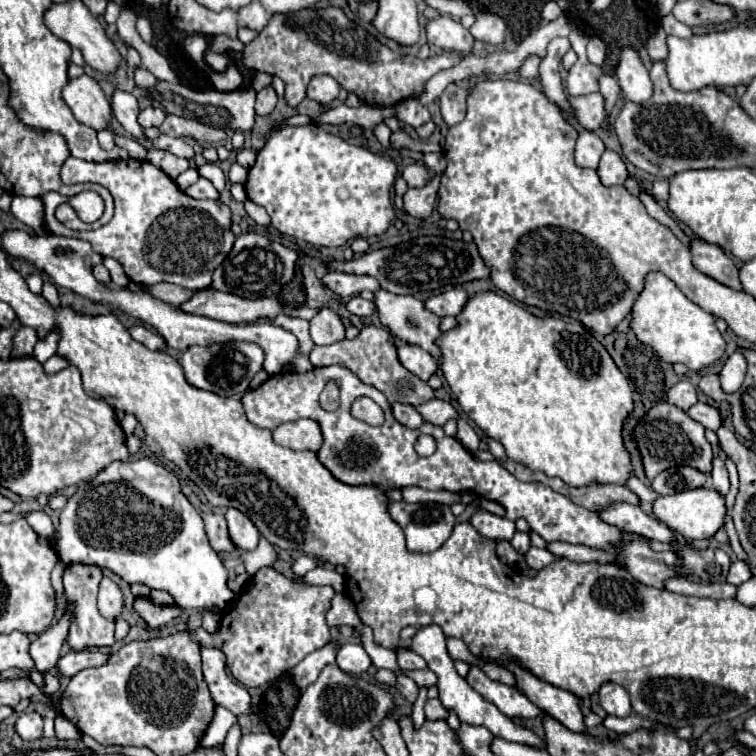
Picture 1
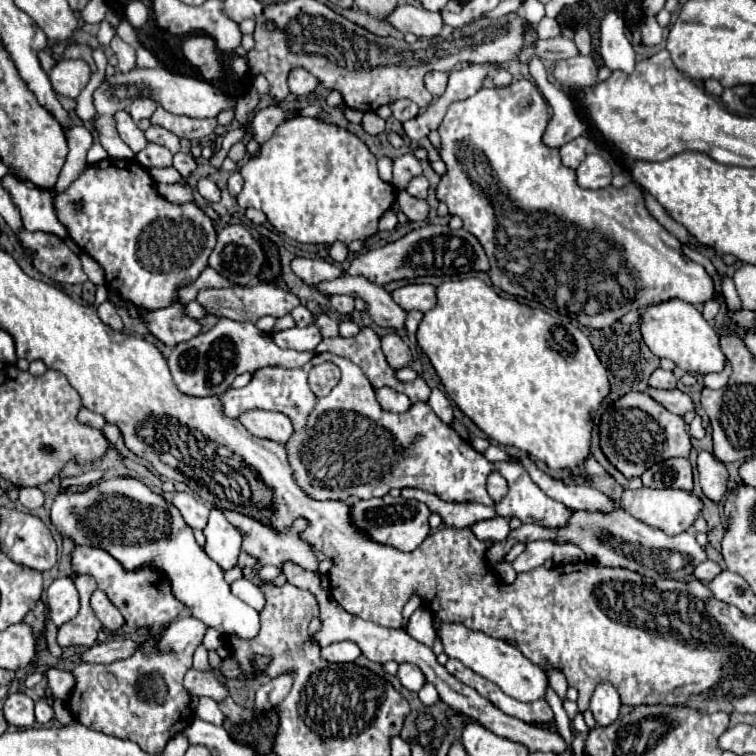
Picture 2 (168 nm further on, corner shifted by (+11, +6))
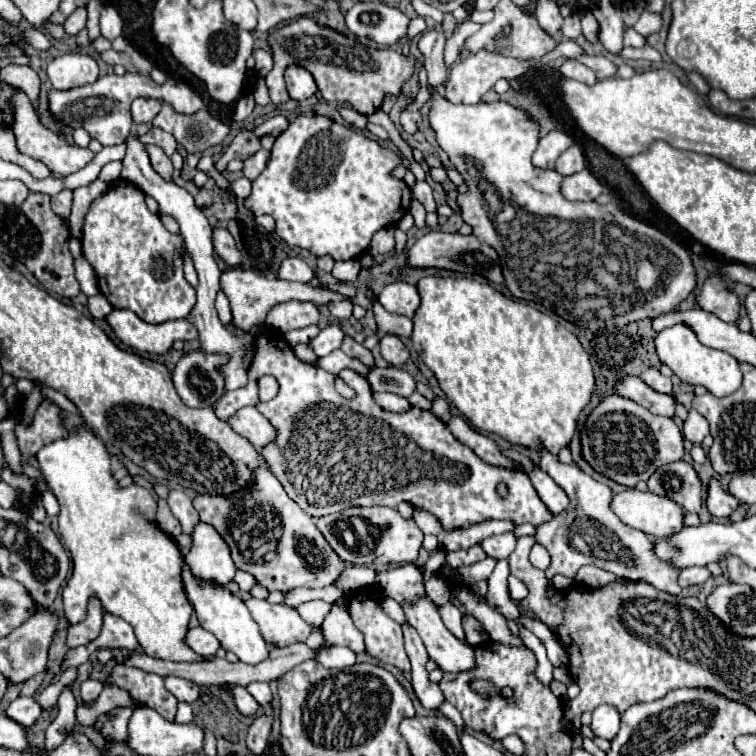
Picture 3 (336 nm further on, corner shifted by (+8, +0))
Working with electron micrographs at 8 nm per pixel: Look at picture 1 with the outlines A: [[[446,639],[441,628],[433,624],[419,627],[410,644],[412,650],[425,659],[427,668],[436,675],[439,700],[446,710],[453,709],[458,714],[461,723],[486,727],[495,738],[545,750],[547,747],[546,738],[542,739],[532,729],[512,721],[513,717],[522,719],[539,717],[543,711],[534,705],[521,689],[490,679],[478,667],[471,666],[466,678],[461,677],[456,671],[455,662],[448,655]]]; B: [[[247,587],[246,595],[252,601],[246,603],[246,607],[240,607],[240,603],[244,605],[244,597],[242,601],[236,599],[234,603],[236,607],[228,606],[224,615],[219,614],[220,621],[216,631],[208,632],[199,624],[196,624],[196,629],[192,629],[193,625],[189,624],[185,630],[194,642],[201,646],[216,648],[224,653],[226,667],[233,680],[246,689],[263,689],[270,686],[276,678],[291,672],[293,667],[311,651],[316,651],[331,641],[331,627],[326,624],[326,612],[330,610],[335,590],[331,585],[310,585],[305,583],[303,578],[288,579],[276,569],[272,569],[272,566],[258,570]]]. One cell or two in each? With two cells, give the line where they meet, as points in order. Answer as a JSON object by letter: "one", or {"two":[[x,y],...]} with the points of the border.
{"A":{"two":[[465,678],[488,701],[511,718]]},"B":"one"}

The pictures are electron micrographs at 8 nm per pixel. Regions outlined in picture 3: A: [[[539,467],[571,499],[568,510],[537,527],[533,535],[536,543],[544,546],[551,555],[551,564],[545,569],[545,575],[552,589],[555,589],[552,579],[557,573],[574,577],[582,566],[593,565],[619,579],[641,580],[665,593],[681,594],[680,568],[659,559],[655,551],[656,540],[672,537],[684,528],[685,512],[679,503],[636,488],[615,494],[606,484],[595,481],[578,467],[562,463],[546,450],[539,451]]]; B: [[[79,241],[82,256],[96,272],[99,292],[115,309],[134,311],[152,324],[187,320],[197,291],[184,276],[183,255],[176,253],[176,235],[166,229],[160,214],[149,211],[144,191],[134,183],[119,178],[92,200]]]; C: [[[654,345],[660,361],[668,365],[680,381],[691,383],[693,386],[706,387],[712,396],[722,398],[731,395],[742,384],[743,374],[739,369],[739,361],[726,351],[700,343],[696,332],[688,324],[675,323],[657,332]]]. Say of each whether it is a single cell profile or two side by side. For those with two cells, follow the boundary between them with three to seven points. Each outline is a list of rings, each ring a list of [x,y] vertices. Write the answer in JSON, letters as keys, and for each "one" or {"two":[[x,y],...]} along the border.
{"A":{"two":[[615,494],[610,501],[611,510],[625,524],[642,530],[655,540]]},"B":"one","C":"one"}

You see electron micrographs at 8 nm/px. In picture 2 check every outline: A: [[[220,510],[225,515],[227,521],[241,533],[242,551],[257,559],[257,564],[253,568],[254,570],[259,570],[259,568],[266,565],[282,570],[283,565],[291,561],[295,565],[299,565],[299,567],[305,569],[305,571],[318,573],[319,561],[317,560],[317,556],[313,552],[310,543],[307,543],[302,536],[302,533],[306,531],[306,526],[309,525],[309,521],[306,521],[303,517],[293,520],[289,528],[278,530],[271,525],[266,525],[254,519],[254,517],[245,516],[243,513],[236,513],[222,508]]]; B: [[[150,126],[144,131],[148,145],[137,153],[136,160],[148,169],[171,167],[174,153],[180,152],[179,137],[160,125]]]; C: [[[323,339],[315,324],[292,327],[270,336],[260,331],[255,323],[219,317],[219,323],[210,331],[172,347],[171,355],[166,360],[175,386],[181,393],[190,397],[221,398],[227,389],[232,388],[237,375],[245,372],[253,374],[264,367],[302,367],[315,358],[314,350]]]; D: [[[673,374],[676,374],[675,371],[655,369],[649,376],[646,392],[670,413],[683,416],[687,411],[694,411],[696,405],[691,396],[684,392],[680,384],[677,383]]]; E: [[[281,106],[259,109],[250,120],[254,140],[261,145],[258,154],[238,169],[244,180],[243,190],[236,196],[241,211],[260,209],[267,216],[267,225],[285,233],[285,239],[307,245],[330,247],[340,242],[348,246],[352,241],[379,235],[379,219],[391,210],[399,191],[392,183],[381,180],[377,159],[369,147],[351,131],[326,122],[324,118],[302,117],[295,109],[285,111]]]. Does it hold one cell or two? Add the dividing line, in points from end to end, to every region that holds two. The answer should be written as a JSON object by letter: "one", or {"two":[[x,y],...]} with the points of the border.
{"A":"one","B":{"two":[[148,142],[161,144],[173,154]]},"C":{"two":[[271,336],[281,348],[313,351]]},"D":{"two":[[648,386],[666,389],[679,387]]},"E":{"two":[[297,114],[287,118],[261,144]]}}

